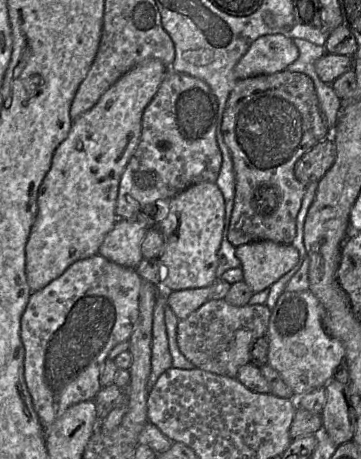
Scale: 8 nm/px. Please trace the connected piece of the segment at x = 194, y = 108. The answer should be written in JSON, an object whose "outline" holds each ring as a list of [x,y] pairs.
{"outline":[[[168,69],[155,96],[143,112],[138,146],[120,178],[115,209],[117,219],[156,226],[167,216],[168,202],[173,197],[193,185],[215,183],[222,163],[216,139],[218,127],[218,102],[208,84]]]}

